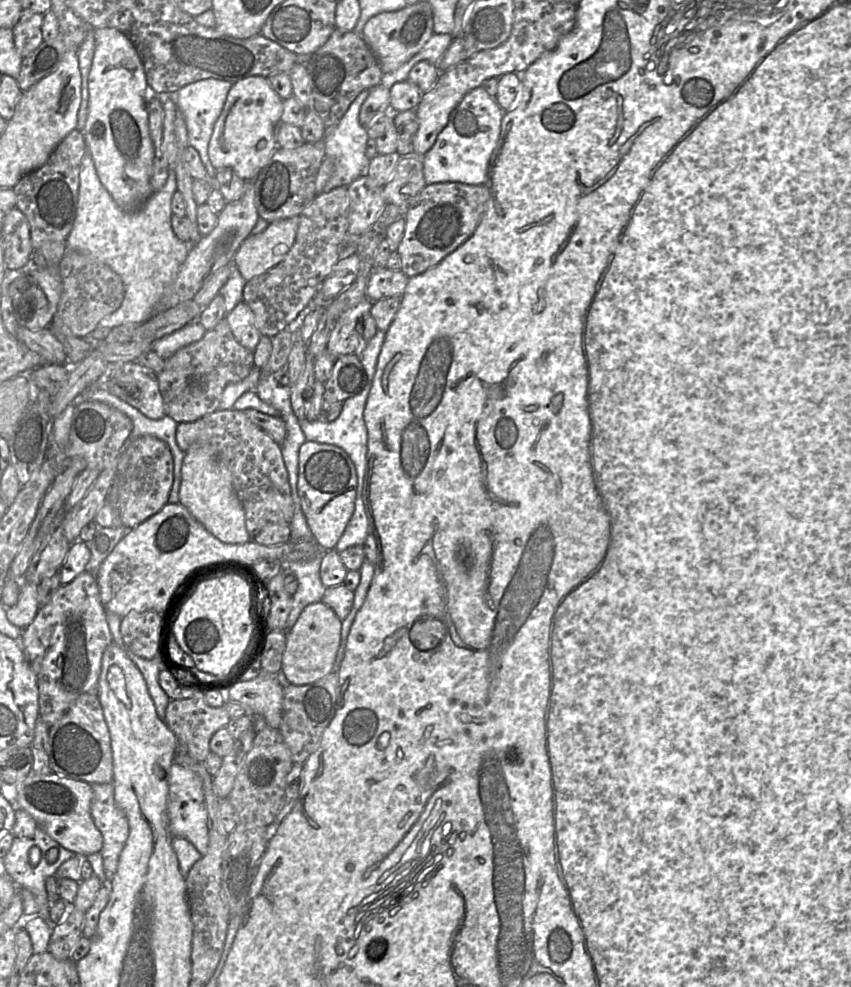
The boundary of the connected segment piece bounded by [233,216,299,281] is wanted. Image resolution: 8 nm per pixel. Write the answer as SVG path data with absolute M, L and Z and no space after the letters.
M299 216L281 219L268 224L267 228L255 235L249 235L240 245L233 258L233 264L242 277L248 281L282 261L292 247L299 224Z

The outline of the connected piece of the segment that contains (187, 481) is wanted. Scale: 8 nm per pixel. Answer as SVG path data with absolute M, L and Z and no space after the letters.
M202 450L185 452L181 468L179 503L214 537L226 544L244 544L251 540L245 526L245 512L232 485L228 468L215 456Z

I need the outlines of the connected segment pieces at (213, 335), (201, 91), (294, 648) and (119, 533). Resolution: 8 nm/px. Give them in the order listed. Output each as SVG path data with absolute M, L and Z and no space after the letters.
M222 319L199 341L179 349L165 360L163 370L157 374L165 414L182 423L194 422L216 411L225 387L246 378L254 367L253 359L253 352L236 341L227 321Z
M208 78L198 80L180 88L174 95L177 109L182 114L188 132L188 144L195 148L200 159L211 179L216 176L216 169L211 164L208 157L208 144L213 132L213 127L219 118L227 94L232 87L232 82Z
M317 602L309 604L301 612L297 622L286 635L281 671L290 684L307 685L331 673L341 641L342 621L335 612Z
M97 524L95 536L91 541L86 542L86 546L91 552L91 557L89 562L86 565L86 571L91 573L93 576L96 576L98 569L106 557L113 551L118 542L126 535L127 529L125 527L118 528L104 528Z

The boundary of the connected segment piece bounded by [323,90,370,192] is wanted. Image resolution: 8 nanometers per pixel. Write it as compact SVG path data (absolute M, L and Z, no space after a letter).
M370 90L361 91L351 103L341 120L330 128L325 128L324 144L325 158L334 163L334 170L327 181L323 192L328 192L336 187L349 186L361 175L366 174L367 164L370 159L366 157L366 143L369 139L367 129L359 121L359 111L362 103L366 100Z

